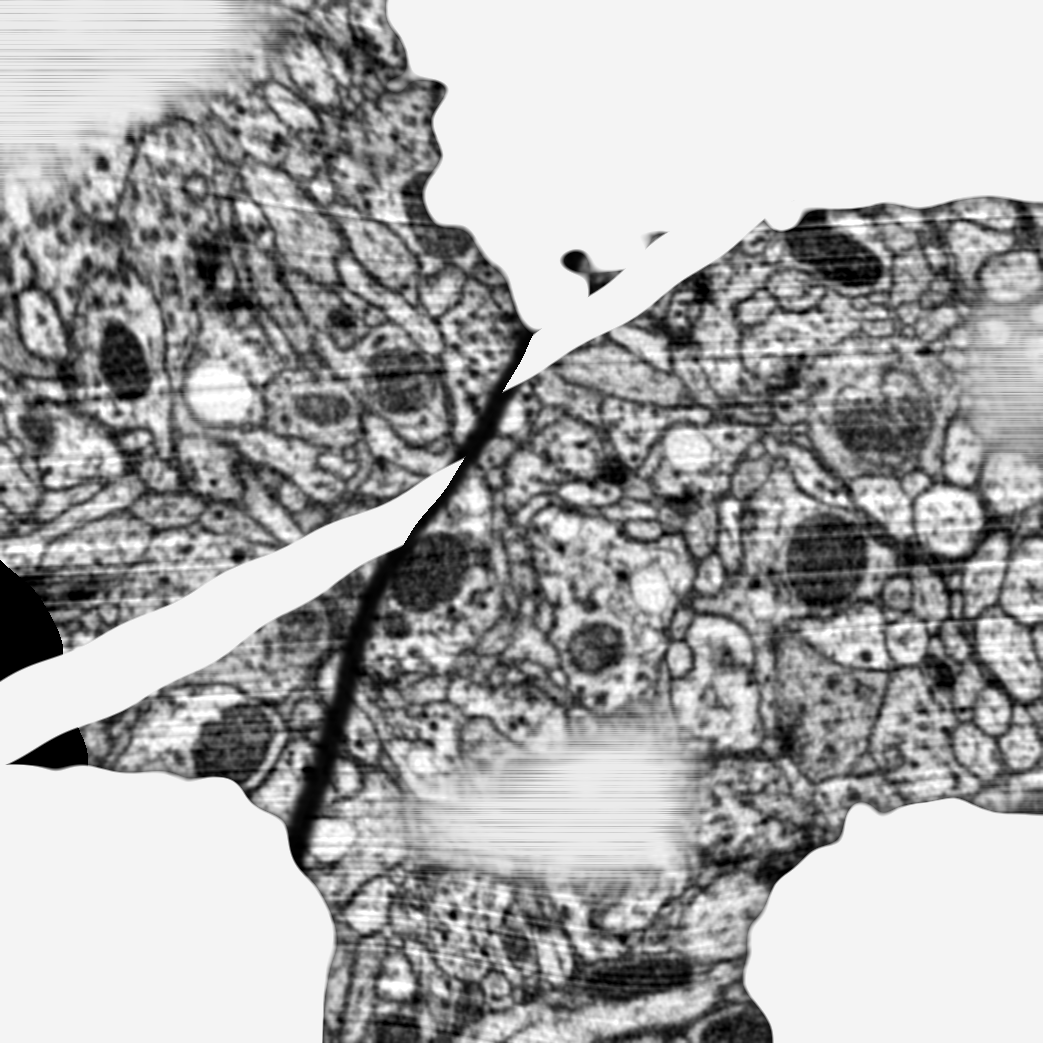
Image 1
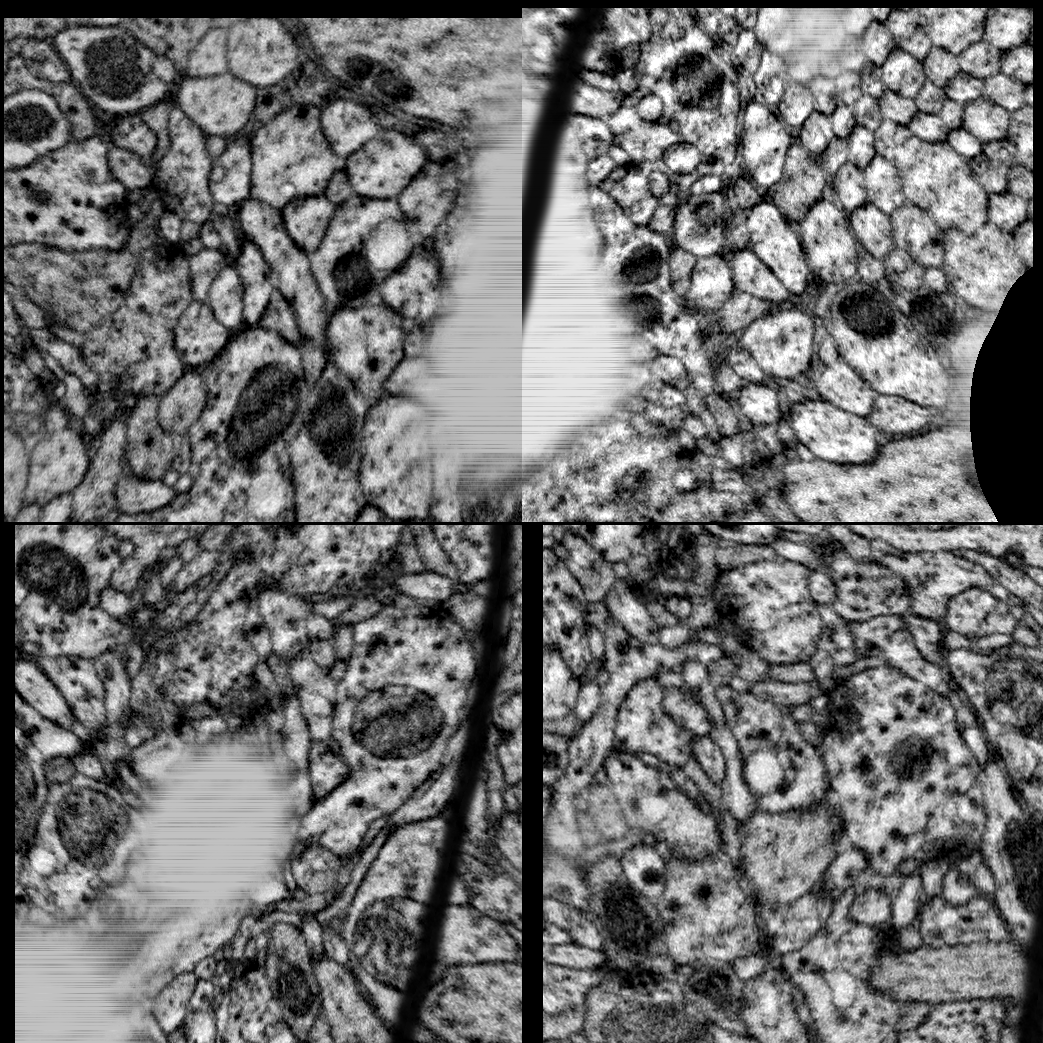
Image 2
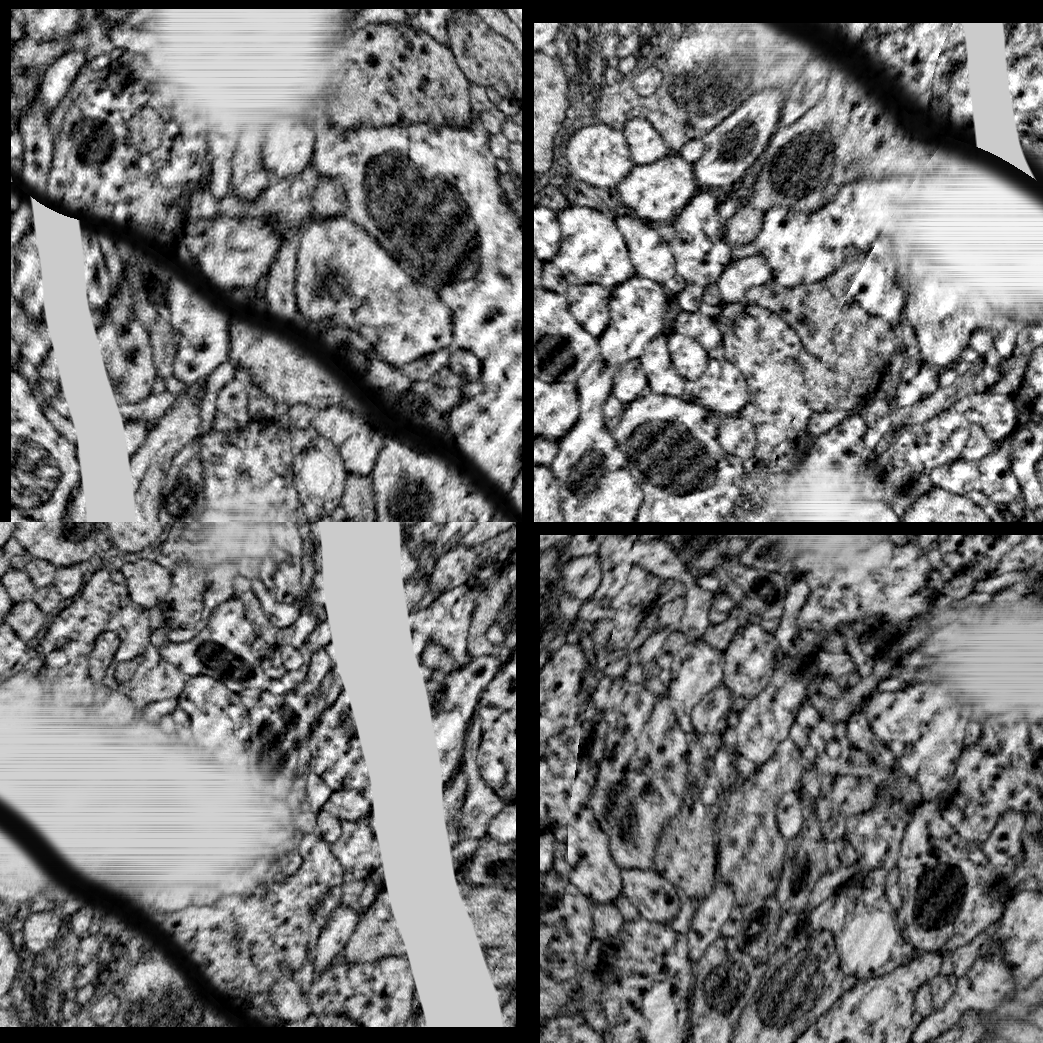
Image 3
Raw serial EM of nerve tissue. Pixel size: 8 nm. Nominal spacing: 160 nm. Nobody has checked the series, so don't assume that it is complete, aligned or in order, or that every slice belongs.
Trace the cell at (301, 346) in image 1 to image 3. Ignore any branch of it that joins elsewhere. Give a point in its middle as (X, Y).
(804, 860)

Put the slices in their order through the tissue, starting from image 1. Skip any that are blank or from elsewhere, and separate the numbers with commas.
1, 3, 2

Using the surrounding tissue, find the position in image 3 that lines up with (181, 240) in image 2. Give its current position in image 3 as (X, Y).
(726, 310)

